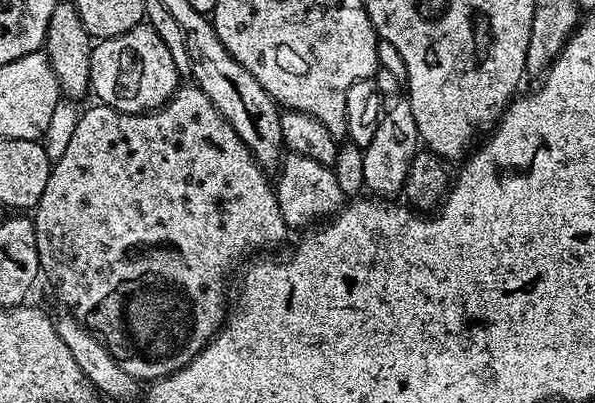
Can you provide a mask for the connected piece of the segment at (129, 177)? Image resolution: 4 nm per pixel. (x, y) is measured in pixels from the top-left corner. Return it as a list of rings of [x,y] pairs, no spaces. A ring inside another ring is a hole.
[[[196,85],[178,86],[173,92],[171,98],[165,102],[164,107],[158,107],[152,113],[142,113],[139,115],[128,115],[125,111],[116,111],[114,107],[106,107],[104,105],[96,105],[97,107],[89,107],[80,112],[77,116],[77,124],[75,125],[75,133],[71,137],[71,141],[67,145],[67,149],[63,153],[63,157],[52,160],[49,168],[49,176],[47,177],[47,185],[43,188],[43,197],[39,197],[35,210],[32,212],[31,218],[35,225],[35,245],[39,249],[39,261],[41,262],[41,275],[49,278],[49,283],[53,286],[55,294],[61,298],[61,303],[68,314],[74,315],[78,323],[82,327],[93,334],[97,340],[104,345],[107,353],[111,353],[111,357],[119,365],[119,369],[123,369],[123,373],[131,373],[131,377],[138,381],[156,381],[174,375],[179,369],[183,369],[189,362],[196,357],[197,354],[208,345],[218,331],[221,329],[222,323],[225,322],[227,314],[227,299],[225,303],[225,271],[229,271],[236,265],[240,259],[248,260],[256,247],[265,247],[268,243],[281,243],[285,239],[285,234],[290,234],[291,228],[283,221],[283,212],[279,210],[279,201],[274,184],[271,182],[270,176],[261,170],[261,166],[255,161],[255,157],[247,149],[247,145],[243,145],[243,141],[239,137],[239,133],[235,133],[235,129],[231,129],[231,125],[223,117],[223,113],[219,113],[219,109],[215,109],[215,105],[211,105],[211,97],[207,97],[207,93],[203,93],[203,89],[199,89]]]

